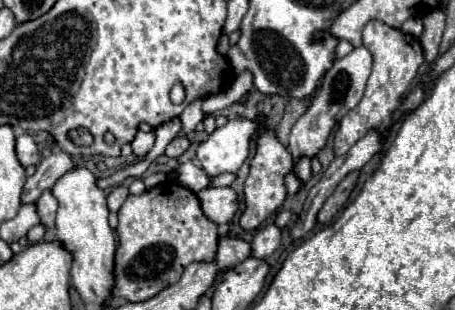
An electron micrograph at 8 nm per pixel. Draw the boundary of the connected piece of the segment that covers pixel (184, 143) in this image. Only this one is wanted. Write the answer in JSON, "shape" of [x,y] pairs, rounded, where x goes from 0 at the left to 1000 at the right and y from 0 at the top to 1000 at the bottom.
{"shape":[[[389,439],[389,445],[380,445],[380,458],[367,471],[363,503],[371,503],[371,510],[393,510],[411,477],[415,477],[411,439]]]}

